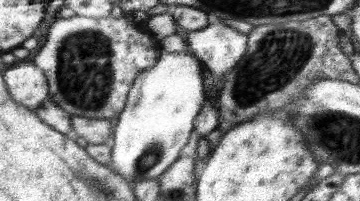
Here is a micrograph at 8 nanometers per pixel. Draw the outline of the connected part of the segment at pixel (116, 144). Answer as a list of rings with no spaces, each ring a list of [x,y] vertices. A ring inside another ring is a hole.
[[[185,49],[175,53],[161,51],[157,64],[137,75],[129,99],[117,119],[111,137],[110,167],[123,179],[141,181],[158,178],[177,161],[193,129],[193,119],[202,111],[203,83],[197,59]]]

